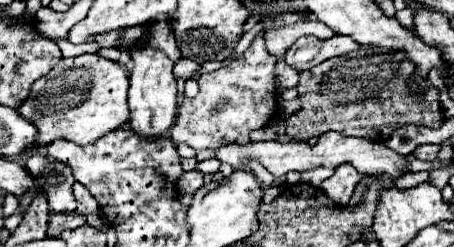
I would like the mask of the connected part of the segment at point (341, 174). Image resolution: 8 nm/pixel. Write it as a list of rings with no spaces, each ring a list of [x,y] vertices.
[[[342,164],[336,168],[334,176],[322,182],[322,190],[336,202],[346,206],[356,190],[356,186],[366,178],[366,174],[358,172],[352,164]]]

